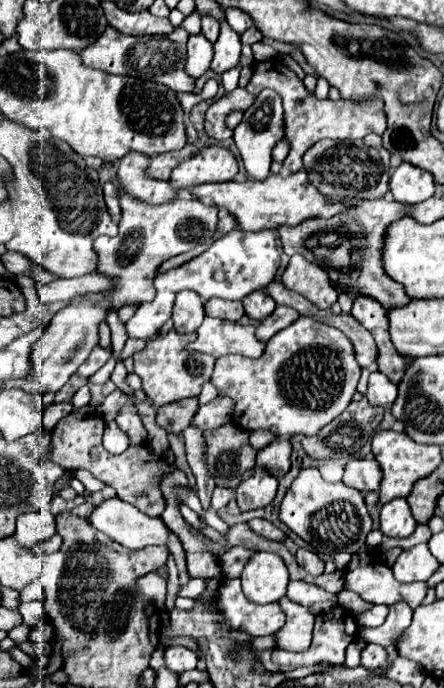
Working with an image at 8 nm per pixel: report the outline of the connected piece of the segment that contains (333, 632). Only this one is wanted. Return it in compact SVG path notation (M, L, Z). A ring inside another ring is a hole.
M337 606L331 612L323 612L315 620L313 642L305 652L273 650L273 662L279 666L313 666L323 660L331 664L341 664L345 660L345 648L353 642L357 634L355 616Z

